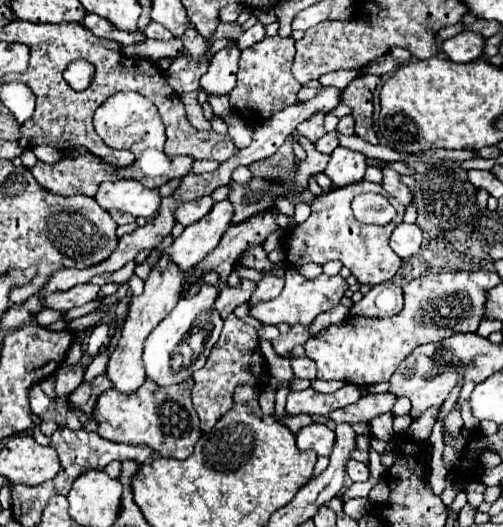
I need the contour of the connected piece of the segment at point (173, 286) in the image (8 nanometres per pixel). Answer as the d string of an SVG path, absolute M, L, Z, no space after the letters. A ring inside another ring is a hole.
M160 259L160 269L150 271L150 275L146 279L144 293L140 297L132 297L128 319L122 329L122 337L118 341L116 351L112 353L112 357L108 361L106 375L112 381L112 389L126 393L126 395L132 395L144 383L146 375L144 375L144 365L140 359L144 341L146 341L148 333L172 311L176 301L180 301L180 281L184 281L184 273L176 273L176 269L172 269L172 265L168 265L168 261Z

